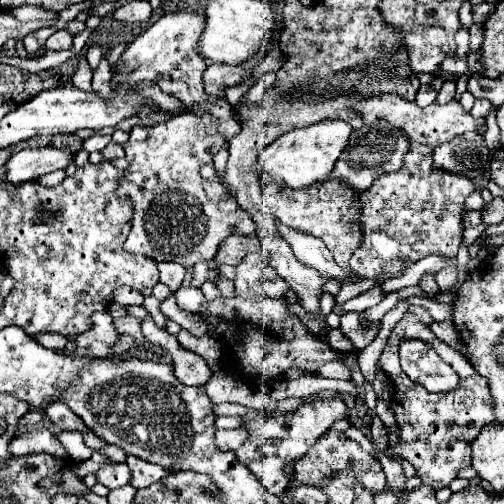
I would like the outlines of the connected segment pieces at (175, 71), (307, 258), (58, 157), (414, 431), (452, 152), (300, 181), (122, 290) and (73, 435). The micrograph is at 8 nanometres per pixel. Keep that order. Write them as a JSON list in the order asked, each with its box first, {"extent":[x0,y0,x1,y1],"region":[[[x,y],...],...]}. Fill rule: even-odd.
[{"extent":[112,12,240,140],"region":[[[176,12],[176,14],[166,14],[162,16],[156,24],[152,24],[144,34],[140,34],[122,54],[120,62],[136,62],[136,66],[132,68],[132,72],[128,70],[120,70],[112,74],[112,88],[120,88],[120,86],[128,86],[128,88],[138,88],[140,82],[154,82],[160,86],[162,92],[176,96],[178,100],[184,102],[186,108],[192,108],[192,112],[196,112],[196,116],[212,116],[216,118],[216,132],[220,132],[220,136],[224,136],[224,140],[232,140],[238,132],[240,132],[240,124],[236,122],[236,118],[232,118],[232,106],[222,100],[222,98],[212,98],[204,92],[204,84],[202,84],[202,74],[206,70],[206,64],[202,60],[202,56],[196,50],[196,42],[198,36],[204,28],[204,16],[202,12]],[[204,100],[212,100],[212,104],[208,104],[208,108],[200,108],[200,104],[204,104]]]},{"extent":[274,218,350,282],"region":[[[274,218],[274,222],[276,222],[276,228],[278,228],[280,236],[292,246],[294,256],[298,258],[298,262],[306,264],[308,268],[318,270],[322,276],[330,276],[330,278],[336,278],[340,282],[344,282],[344,280],[350,282],[348,278],[344,278],[344,272],[334,262],[332,254],[328,252],[328,248],[324,246],[322,240],[318,240],[318,238],[306,234],[306,232],[294,230],[286,224],[282,224],[278,218]]]},{"extent":[4,146,74,186],"region":[[[52,146],[40,148],[40,150],[20,150],[8,158],[4,164],[6,174],[4,182],[18,186],[30,180],[38,180],[40,176],[54,172],[54,170],[66,170],[66,166],[74,160],[74,154],[68,150],[56,150]]]},{"extent":[380,314,494,488],"region":[[[404,314],[404,318],[396,324],[394,332],[390,334],[388,342],[396,342],[392,348],[386,348],[380,364],[384,372],[392,380],[392,396],[390,396],[390,408],[396,416],[396,422],[400,426],[400,440],[402,444],[394,448],[394,454],[400,458],[406,458],[414,468],[416,474],[422,478],[426,486],[432,488],[446,488],[456,478],[456,472],[470,466],[470,442],[480,434],[480,430],[494,422],[492,414],[492,398],[488,390],[488,382],[470,366],[470,362],[462,362],[460,370],[460,384],[454,392],[446,394],[430,394],[420,384],[414,384],[408,376],[404,376],[404,370],[398,362],[398,346],[404,338],[422,338],[424,342],[432,344],[439,356],[445,362],[460,363],[460,351],[441,342],[430,332],[428,326],[424,326],[414,314]]]},{"extent":[434,132,490,178],"region":[[[466,132],[452,142],[434,148],[434,166],[452,174],[476,178],[486,172],[490,150],[484,136],[478,132]]]},{"extent":[260,120,352,188],"region":[[[324,120],[306,128],[296,128],[292,132],[286,132],[262,150],[260,156],[262,170],[268,172],[270,176],[282,178],[284,184],[290,188],[306,188],[318,180],[326,180],[338,156],[348,144],[350,132],[352,126],[342,120]]]},{"extent":[114,286,144,306],"region":[[[120,286],[116,288],[114,292],[114,302],[118,304],[124,304],[124,306],[130,306],[130,304],[142,304],[144,296],[140,290],[134,290],[134,288],[128,288],[128,286]]]},{"extent":[56,432,84,456],"region":[[[58,432],[56,434],[58,436],[58,440],[66,446],[66,450],[68,450],[68,454],[70,456],[78,456],[80,452],[82,452],[82,444],[84,444],[84,436],[82,436],[82,432]]]}]

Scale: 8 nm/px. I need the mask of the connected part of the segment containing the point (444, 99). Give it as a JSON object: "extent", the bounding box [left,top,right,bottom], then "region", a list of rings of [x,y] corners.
{"extent":[436,82,456,104],"region":[[[444,82],[442,90],[438,92],[436,104],[448,104],[450,100],[454,100],[454,94],[456,94],[456,82]]]}

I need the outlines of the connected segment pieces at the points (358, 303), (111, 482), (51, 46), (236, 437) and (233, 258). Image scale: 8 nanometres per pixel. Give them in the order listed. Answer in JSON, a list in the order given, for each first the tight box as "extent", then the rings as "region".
[{"extent":[340,285,384,312],"region":[[[381,285],[374,286],[372,289],[360,294],[359,296],[343,302],[340,307],[345,311],[363,312],[371,308],[384,299],[384,292]]]},{"extent":[96,464,130,488],"region":[[[110,464],[102,470],[96,472],[96,478],[100,484],[104,484],[106,488],[120,488],[120,486],[126,486],[128,480],[130,480],[130,470],[126,464]]]},{"extent":[44,30,72,52],"region":[[[58,30],[54,32],[46,44],[44,44],[44,52],[52,52],[52,50],[68,50],[72,46],[72,36],[64,30]]]},{"extent":[215,428,246,452],"region":[[[236,428],[236,430],[216,430],[215,444],[218,450],[228,452],[228,450],[236,450],[244,440],[246,440],[246,432]]]},{"extent":[216,236,262,264],"region":[[[230,236],[222,242],[216,262],[218,264],[238,264],[248,252],[260,250],[262,244],[258,238],[244,238],[244,236]]]}]

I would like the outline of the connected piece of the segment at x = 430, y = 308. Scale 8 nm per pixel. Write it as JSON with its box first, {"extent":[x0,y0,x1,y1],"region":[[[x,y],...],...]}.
{"extent":[409,297,453,322],"region":[[[409,297],[410,305],[418,305],[424,307],[434,322],[444,322],[453,319],[453,306],[449,304],[437,303],[425,297]]]}

